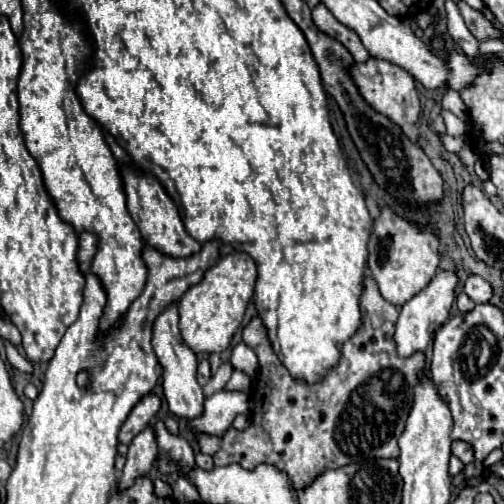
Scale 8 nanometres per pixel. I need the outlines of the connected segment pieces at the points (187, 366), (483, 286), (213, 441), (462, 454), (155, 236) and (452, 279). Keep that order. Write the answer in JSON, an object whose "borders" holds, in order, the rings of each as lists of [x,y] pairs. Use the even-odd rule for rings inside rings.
{"borders":[[[[172,302],[170,306],[166,306],[158,318],[154,320],[154,328],[152,328],[152,348],[156,352],[156,358],[162,366],[162,386],[164,386],[164,396],[168,402],[168,408],[172,414],[180,416],[180,418],[196,418],[196,414],[200,414],[202,404],[204,404],[204,394],[200,384],[196,382],[196,354],[184,344],[184,340],[180,338],[180,330],[178,330],[178,302]]],[[[468,276],[464,282],[464,292],[476,302],[476,304],[484,304],[490,300],[492,296],[492,286],[482,278],[482,276]]],[[[196,434],[196,438],[198,438],[198,444],[200,444],[200,452],[202,454],[216,454],[216,450],[218,450],[218,444],[220,444],[220,438],[212,438],[212,436],[208,436],[208,434]]],[[[460,440],[452,442],[452,454],[454,454],[454,456],[458,456],[458,458],[460,458],[464,464],[470,464],[470,462],[474,460],[472,446],[468,446],[466,442],[460,442]]],[[[122,166],[122,180],[124,180],[124,190],[126,190],[128,212],[134,218],[134,222],[148,246],[158,250],[162,256],[170,256],[170,258],[188,258],[202,250],[202,244],[186,234],[180,214],[178,214],[178,206],[166,194],[166,190],[160,186],[160,182],[156,182],[156,178],[140,172],[134,166]]],[[[438,272],[430,284],[420,292],[416,294],[412,300],[408,300],[402,310],[400,310],[400,316],[398,316],[398,322],[396,322],[396,334],[394,334],[394,340],[396,340],[396,352],[400,358],[408,358],[416,352],[424,352],[428,348],[428,344],[432,342],[434,338],[434,332],[448,320],[450,316],[450,308],[456,300],[456,294],[454,294],[454,286],[456,286],[456,274],[454,272]]]]}

